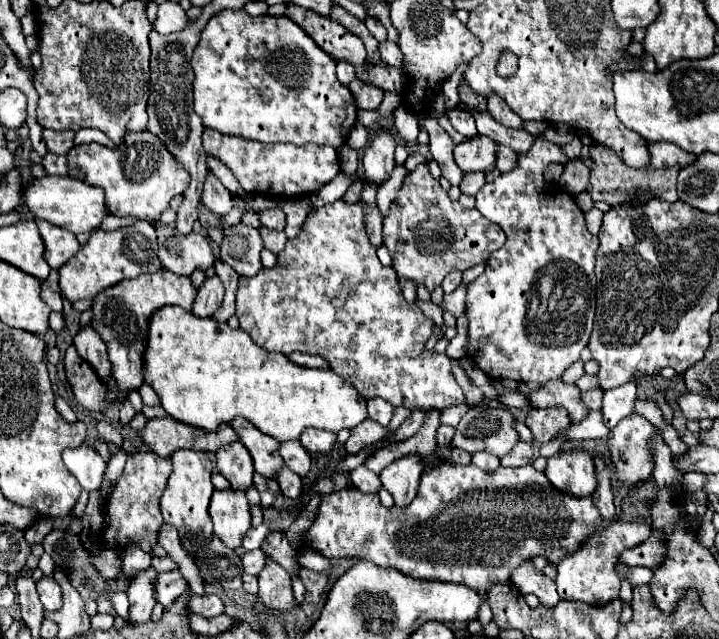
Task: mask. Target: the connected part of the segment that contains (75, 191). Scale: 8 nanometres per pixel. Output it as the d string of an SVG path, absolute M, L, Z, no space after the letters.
M68 176L36 178L24 190L24 200L36 218L52 222L60 228L74 232L74 234L82 234L82 232L90 234L100 228L104 218L110 216L110 212L106 210L106 196L104 196L102 188L86 186L86 182L76 180L76 178L68 178Z

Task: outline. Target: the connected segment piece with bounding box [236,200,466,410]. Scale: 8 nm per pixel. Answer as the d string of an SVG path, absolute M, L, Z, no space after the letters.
M336 200L332 204L326 204L322 208L318 208L316 212L312 212L306 222L302 224L302 230L298 232L296 238L290 238L286 242L286 248L278 254L278 262L276 266L272 268L262 268L256 276L252 278L246 278L242 276L240 278L240 284L238 284L238 292L236 292L236 316L240 320L240 328L246 330L252 340L266 348L268 352L282 352L282 354L292 354L292 352L304 352L304 354L318 354L322 358L326 358L330 364L332 364L332 370L336 374L340 374L350 386L354 386L358 390L358 394L362 398L384 398L386 402L390 402L392 406L404 406L404 408L436 408L436 410L442 410L442 408L448 408L448 406L454 406L454 404L462 404L466 398L464 398L464 392L462 388L456 384L454 376L450 374L450 366L448 366L448 356L446 354L436 354L436 352L428 352L424 348L424 344L428 342L428 338L434 334L434 322L432 318L426 318L424 312L416 306L416 304L408 304L402 296L402 288L398 284L398 278L396 278L396 272L392 268L384 268L376 256L376 248L372 252L372 244L368 240L368 234L366 234L366 220L364 220L364 206L362 202L354 202L354 204L348 204L344 200Z

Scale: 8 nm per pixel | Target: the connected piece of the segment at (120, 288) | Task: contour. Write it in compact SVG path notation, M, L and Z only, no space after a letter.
M162 268L154 274L142 274L138 278L124 280L94 298L94 316L90 324L108 348L112 374L118 382L120 392L126 394L130 388L140 388L144 382L144 350L148 344L148 324L152 314L170 304L176 304L184 310L192 310L196 294L198 290L192 286L188 276L178 276Z

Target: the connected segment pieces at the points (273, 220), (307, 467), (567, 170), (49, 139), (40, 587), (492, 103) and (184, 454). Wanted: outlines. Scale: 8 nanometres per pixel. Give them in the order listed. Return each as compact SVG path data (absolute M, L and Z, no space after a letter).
M274 206L274 208L264 210L260 214L260 222L262 222L262 226L268 226L272 230L284 230L284 226L286 226L286 214L282 212L282 208Z
M284 442L280 446L280 454L286 460L286 466L290 470L294 470L298 476L308 476L312 470L312 456L308 454L308 450L304 450L304 446L300 446L300 442Z
M570 160L566 166L564 166L564 174L560 176L560 186L576 196L578 192L584 192L586 186L588 186L588 176L590 176L590 170L586 168L586 164L582 160Z
M44 130L44 140L48 146L48 152L66 156L74 148L74 136L72 130Z
M44 576L36 582L36 590L40 594L40 602L44 610L60 610L62 608L62 590L52 576Z
M492 94L492 98L488 98L488 112L496 122L500 122L508 128L522 130L522 126L524 126L524 120L516 112L508 110L508 106L504 106L504 100L496 98L496 94Z
M178 450L176 454L172 454L170 460L172 460L174 468L172 468L168 486L162 494L160 510L162 510L164 522L172 524L180 532L182 548L190 554L190 552L196 552L196 542L198 540L210 542L212 536L214 536L212 520L210 520L210 514L208 514L208 504L210 504L210 498L212 498L212 492L214 492L214 486L212 486L212 480L210 480L212 460L206 452L200 452L200 450Z

